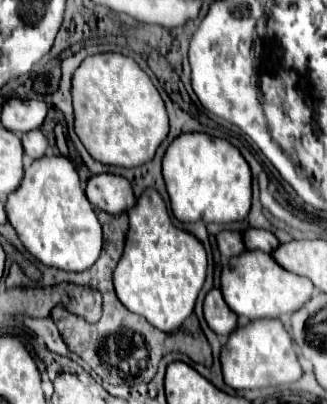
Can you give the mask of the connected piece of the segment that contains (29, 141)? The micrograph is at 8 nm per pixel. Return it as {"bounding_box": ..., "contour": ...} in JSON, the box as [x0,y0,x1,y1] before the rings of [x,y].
{"bounding_box":[21,129,49,159],"contour":[[[33,129],[33,131],[25,133],[25,135],[21,135],[21,143],[23,143],[25,155],[27,155],[29,159],[39,159],[39,157],[43,157],[43,155],[47,153],[47,147],[49,147],[45,135],[43,135],[39,129]]]}

